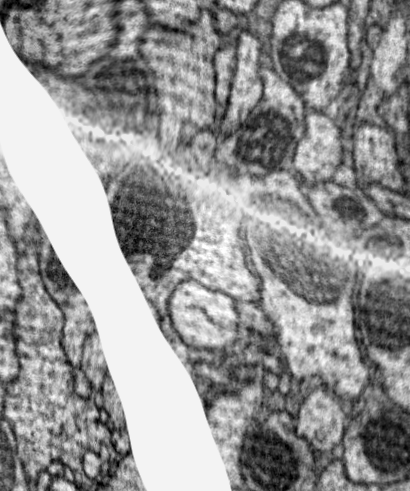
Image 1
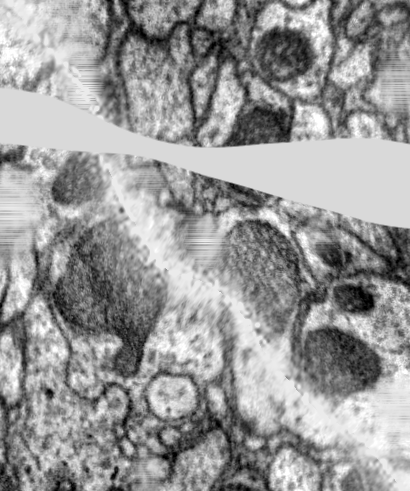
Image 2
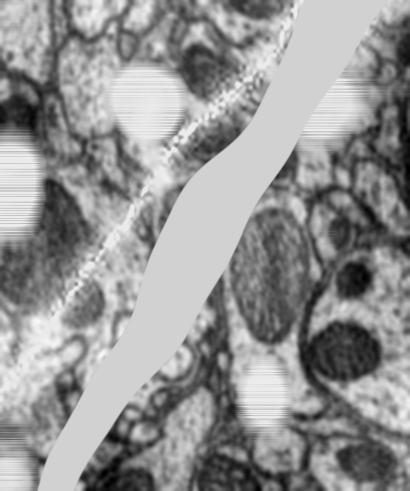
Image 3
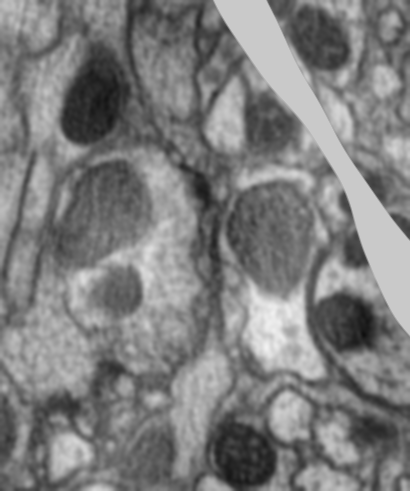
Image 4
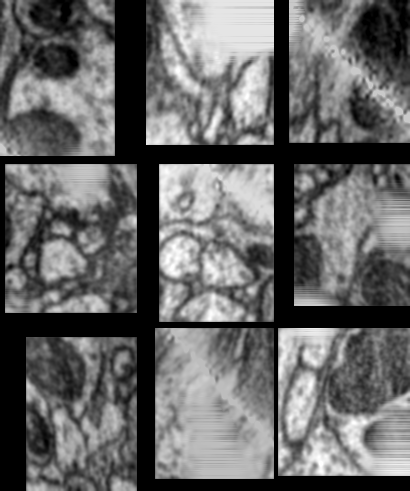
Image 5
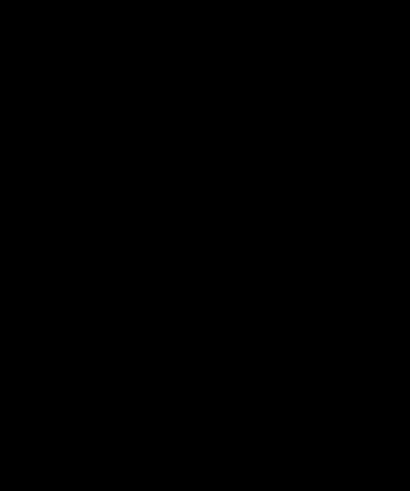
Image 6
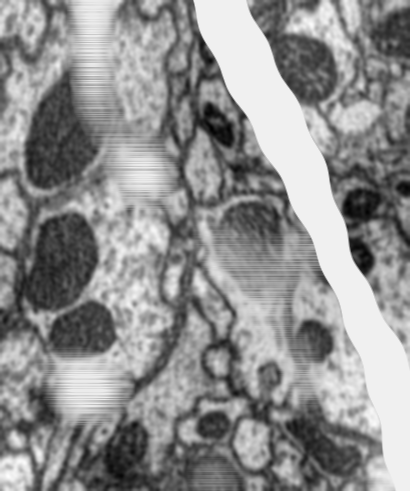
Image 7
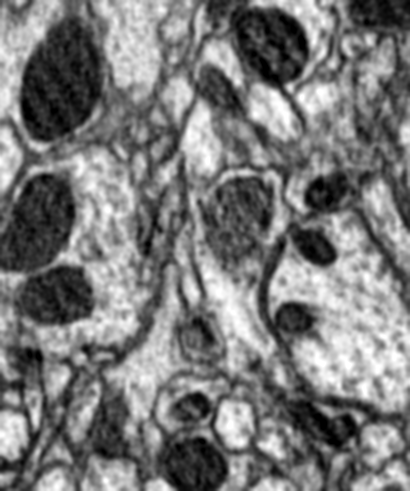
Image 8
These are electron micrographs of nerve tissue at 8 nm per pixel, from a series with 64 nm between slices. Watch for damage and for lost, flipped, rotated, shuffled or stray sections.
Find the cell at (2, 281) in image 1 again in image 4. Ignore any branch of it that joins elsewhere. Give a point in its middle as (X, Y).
(40, 189)

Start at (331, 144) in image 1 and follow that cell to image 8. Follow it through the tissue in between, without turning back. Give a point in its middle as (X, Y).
(267, 107)

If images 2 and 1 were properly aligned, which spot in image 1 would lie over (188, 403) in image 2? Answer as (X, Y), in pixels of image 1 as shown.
(221, 328)

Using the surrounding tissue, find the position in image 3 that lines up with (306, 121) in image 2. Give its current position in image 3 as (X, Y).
(313, 157)

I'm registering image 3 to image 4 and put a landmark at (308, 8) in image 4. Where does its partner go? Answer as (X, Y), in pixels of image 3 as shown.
(202, 44)

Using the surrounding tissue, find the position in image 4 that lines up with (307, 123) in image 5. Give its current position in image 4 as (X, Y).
(19, 143)

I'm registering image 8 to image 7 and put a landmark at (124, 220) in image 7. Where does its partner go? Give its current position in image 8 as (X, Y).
(112, 183)

